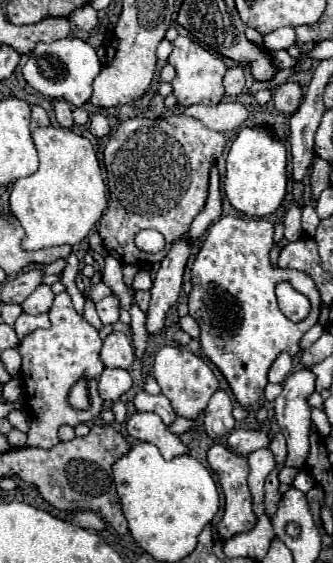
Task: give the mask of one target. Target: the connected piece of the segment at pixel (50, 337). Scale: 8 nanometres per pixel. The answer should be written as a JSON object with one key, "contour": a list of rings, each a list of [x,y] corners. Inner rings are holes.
{"contour":[[[67,291],[55,295],[53,307],[49,309],[49,319],[51,319],[49,329],[37,329],[17,345],[17,351],[23,357],[21,381],[25,385],[25,395],[33,397],[29,399],[33,419],[31,419],[31,429],[27,433],[27,445],[41,447],[41,449],[51,449],[59,443],[57,429],[61,425],[77,427],[79,423],[87,423],[95,419],[103,409],[103,399],[97,393],[97,381],[101,377],[101,371],[105,369],[105,365],[99,359],[99,351],[103,343],[99,331],[93,325],[89,325],[83,315],[75,311]],[[79,379],[89,381],[87,383],[89,407],[85,411],[75,411],[67,401],[71,387]]]}

